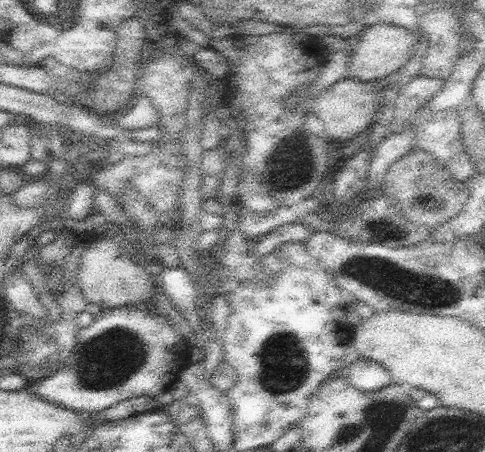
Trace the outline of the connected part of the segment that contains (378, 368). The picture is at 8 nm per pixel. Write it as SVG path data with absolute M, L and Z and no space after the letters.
M359 358L347 369L350 384L362 392L378 392L392 384L390 372L380 362Z

